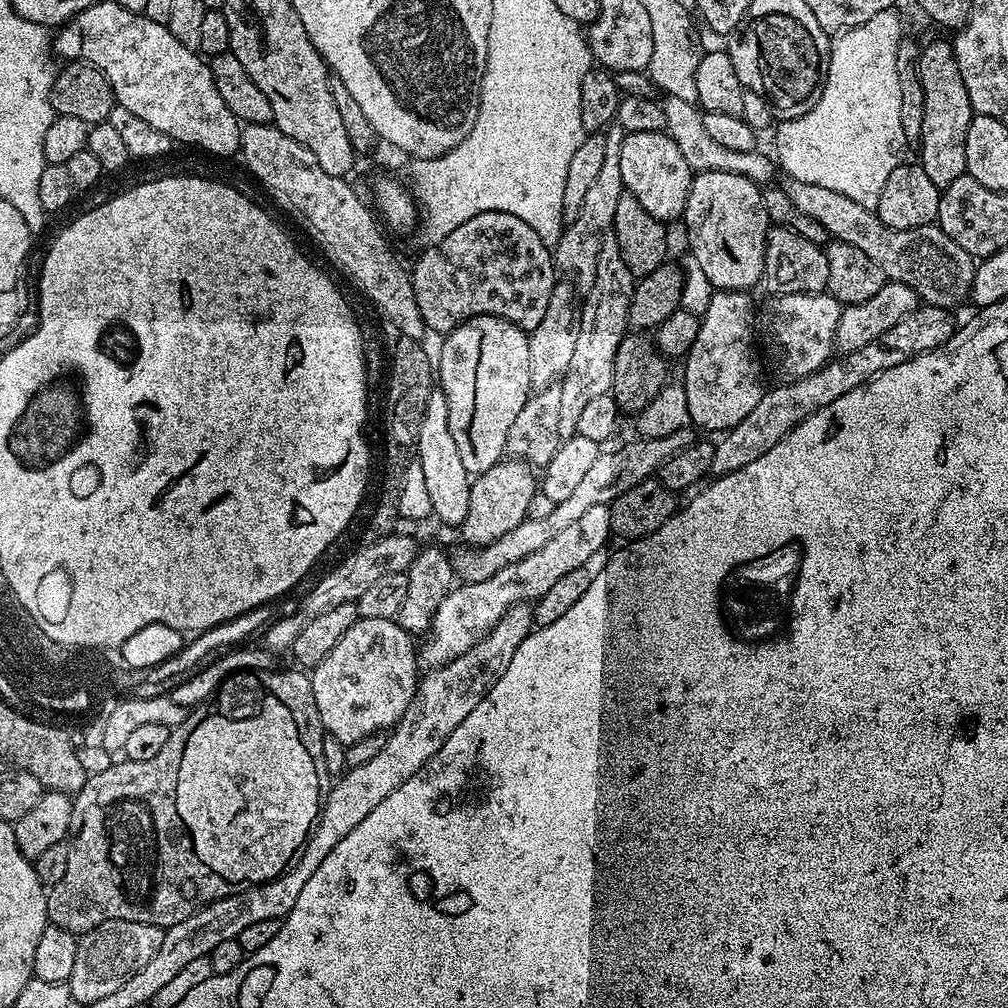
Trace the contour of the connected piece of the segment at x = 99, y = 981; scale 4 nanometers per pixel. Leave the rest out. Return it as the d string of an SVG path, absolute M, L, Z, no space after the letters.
M107 920L94 930L83 933L78 939L74 971L67 982L73 1001L77 1005L87 1006L90 1002L106 998L106 994L114 994L114 990L138 974L138 970L142 970L142 966L146 966L146 962L158 954L158 946L162 946L163 937L164 929L158 926L125 920Z

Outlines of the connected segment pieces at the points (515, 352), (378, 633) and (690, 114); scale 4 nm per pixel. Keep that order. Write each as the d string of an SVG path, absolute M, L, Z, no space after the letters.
M475 316L469 320L463 320L454 331L447 333L443 337L444 345L440 348L440 361L438 359L435 361L434 368L438 373L439 391L443 392L446 398L450 434L454 434L454 443L458 446L458 455L462 458L462 466L466 466L466 470L470 474L479 474L490 470L490 466L494 466L498 461L505 459L506 434L510 434L510 426L514 423L518 410L522 410L522 406L526 406L528 397L533 391L533 386L530 382L530 346L528 345L528 338L529 333L524 332L518 326L514 326L514 322L506 322L497 316Z
M365 616L355 620L350 630L338 638L334 650L330 650L330 654L326 654L326 658L322 658L322 662L318 662L318 666L310 672L318 718L327 735L338 738L338 742L345 746L352 746L383 728L395 729L402 714L406 714L418 683L418 648L415 643L412 645L412 640L413 633L402 630L402 626L395 620Z
M664 96L662 105L665 112L663 131L667 132L668 137L674 142L674 146L678 146L682 158L686 158L693 173L722 170L732 174L742 174L742 178L750 178L755 184L761 186L767 185L771 181L768 180L772 176L772 164L774 168L774 160L771 155L763 156L763 151L760 150L754 152L726 150L726 146L722 146L714 138L710 138L706 126L702 126L702 112L696 104L685 102L682 98Z

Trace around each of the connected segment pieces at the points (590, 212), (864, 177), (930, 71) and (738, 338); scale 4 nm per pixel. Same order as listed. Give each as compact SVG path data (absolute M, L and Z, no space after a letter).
M619 126L607 129L604 136L606 159L602 162L602 171L598 173L598 178L594 178L594 182L590 182L590 190L586 190L586 199L582 201L582 206L576 211L571 223L561 232L560 241L554 249L557 269L563 275L565 272L569 276L565 277L580 290L587 290L594 282L594 270L598 270L598 250L602 250L602 238L612 227L614 210L618 210L618 198L626 194L620 165L620 143L624 141L625 135L625 131Z
M895 7L839 33L828 49L828 73L818 102L806 114L775 125L775 159L791 179L824 186L875 210L886 178L905 159L898 46L905 35Z
M947 39L936 40L933 44L924 44L918 61L922 94L924 95L924 113L922 114L922 134L918 141L920 156L918 162L934 186L945 188L954 182L954 178L966 175L966 130L974 115L970 94L966 94L966 82L962 82L962 73L958 71L958 62L954 50Z
M713 291L710 306L700 317L698 338L683 361L682 383L686 390L688 419L704 431L701 433L729 432L764 397L765 373L754 343L754 304L752 308L750 297L748 292Z

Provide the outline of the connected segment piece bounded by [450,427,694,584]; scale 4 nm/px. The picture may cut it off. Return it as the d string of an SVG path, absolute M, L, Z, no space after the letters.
M691 427L678 430L669 436L662 438L635 438L629 444L624 444L621 448L612 448L601 451L598 462L593 462L592 467L582 478L582 483L569 494L563 502L558 502L554 510L550 510L547 518L528 518L518 522L514 530L509 530L507 534L502 534L489 544L479 546L460 546L456 553L452 552L450 561L452 563L453 577L460 584L473 584L474 582L486 582L486 578L494 578L498 570L506 570L506 566L512 565L513 562L522 562L522 558L527 558L529 554L534 554L541 546L546 546L550 538L556 537L563 528L571 524L593 506L602 506L603 504L611 505L613 500L617 500L626 490L638 486L643 480L649 479L653 474L659 473L662 462L678 450L694 443L693 429Z

